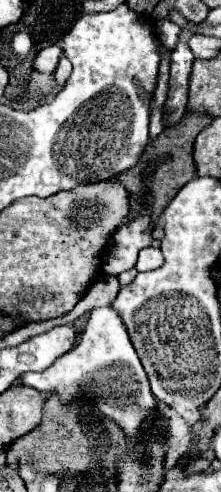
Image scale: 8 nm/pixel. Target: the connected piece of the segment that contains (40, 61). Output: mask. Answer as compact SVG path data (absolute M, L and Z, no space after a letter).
M58 45L44 47L44 49L38 51L36 57L34 57L34 69L36 69L38 73L54 73L60 55L62 55L62 49L60 49Z

